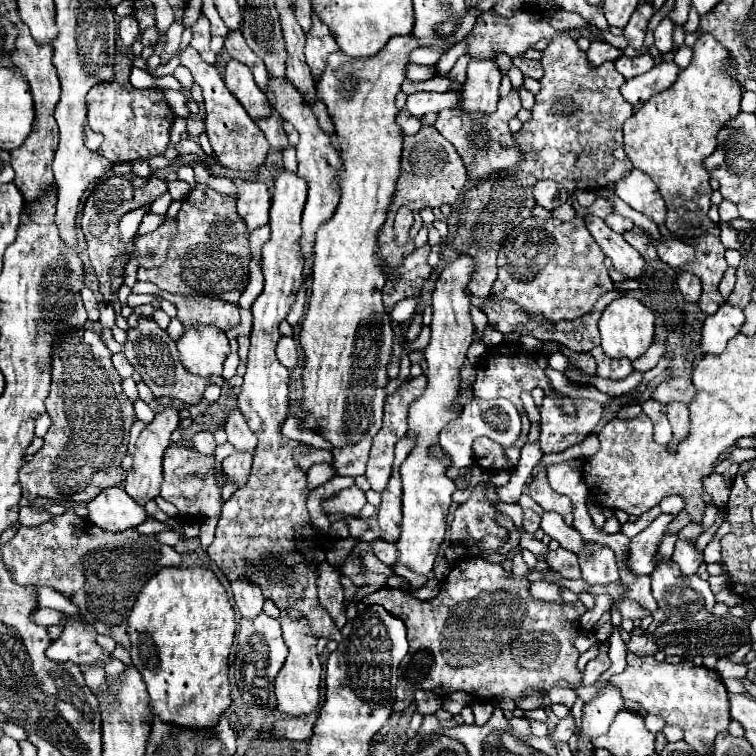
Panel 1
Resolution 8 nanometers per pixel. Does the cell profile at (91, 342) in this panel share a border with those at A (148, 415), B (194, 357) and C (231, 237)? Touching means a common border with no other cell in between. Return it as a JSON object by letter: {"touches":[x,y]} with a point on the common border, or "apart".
{"A":{"touches":[134,411]},"B":"apart","C":"apart"}

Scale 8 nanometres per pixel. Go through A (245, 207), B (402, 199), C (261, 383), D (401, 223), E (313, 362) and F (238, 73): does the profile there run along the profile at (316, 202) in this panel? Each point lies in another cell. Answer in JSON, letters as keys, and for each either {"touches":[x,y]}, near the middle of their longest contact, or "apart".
{"A":"apart","B":"apart","C":{"touches":[302,215]},"D":"apart","E":{"touches":[335,206]},"F":{"touches":[269,102]}}

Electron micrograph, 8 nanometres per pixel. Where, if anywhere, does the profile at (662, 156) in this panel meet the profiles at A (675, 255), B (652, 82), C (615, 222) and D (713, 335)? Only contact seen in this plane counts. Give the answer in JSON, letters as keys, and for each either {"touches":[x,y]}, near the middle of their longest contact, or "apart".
{"A":{"touches":[693,258]},"B":{"touches":[660,91]},"C":"apart","D":{"touches":[717,309]}}

